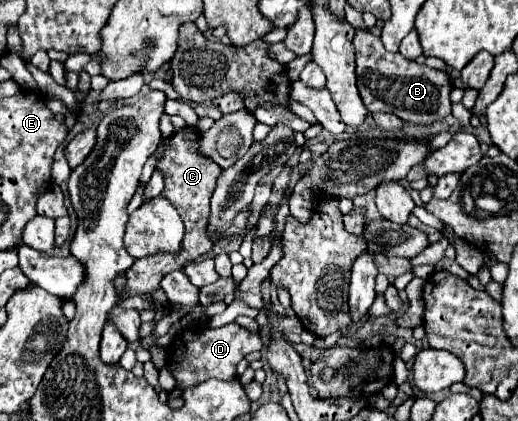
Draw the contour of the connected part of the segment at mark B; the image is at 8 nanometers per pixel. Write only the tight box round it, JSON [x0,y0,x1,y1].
[353,29,453,125]

